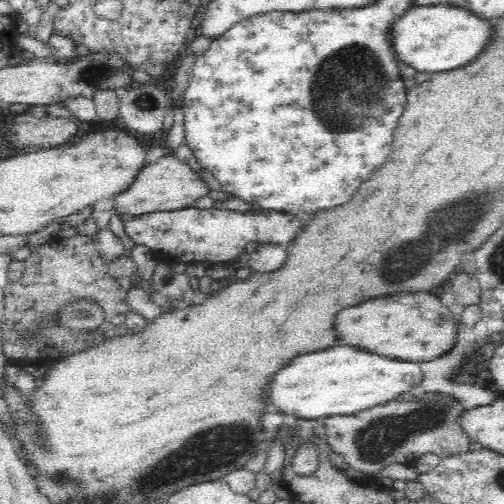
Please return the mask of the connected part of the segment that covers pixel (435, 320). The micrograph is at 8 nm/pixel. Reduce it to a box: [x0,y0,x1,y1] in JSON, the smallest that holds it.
[334,292,458,362]

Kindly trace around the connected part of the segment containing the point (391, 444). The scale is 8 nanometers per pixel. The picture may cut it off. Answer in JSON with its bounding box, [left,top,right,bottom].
[322,392,471,475]

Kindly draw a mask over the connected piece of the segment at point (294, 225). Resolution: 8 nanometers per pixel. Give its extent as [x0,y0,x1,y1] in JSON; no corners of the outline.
[124,206,303,262]

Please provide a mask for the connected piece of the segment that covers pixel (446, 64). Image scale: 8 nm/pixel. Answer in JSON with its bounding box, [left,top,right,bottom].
[388,5,493,74]

